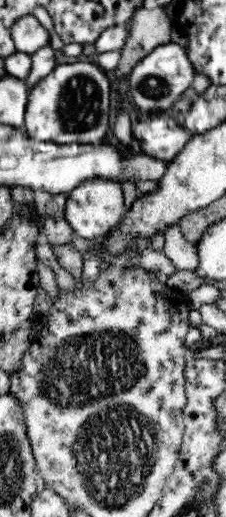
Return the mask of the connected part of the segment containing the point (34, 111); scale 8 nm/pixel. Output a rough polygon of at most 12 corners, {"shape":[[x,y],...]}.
{"shape":[[58,64],[31,90],[27,137],[102,144],[107,72]]}

